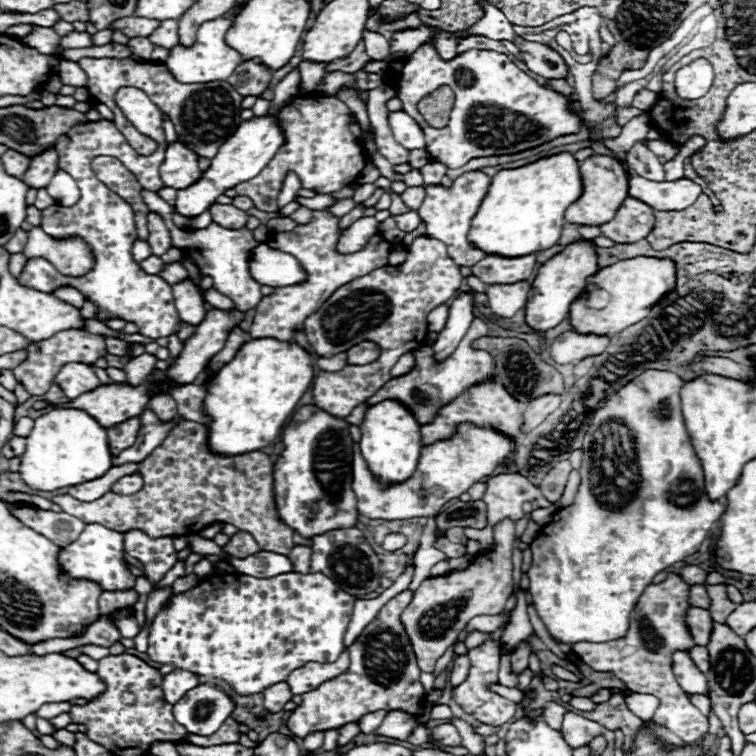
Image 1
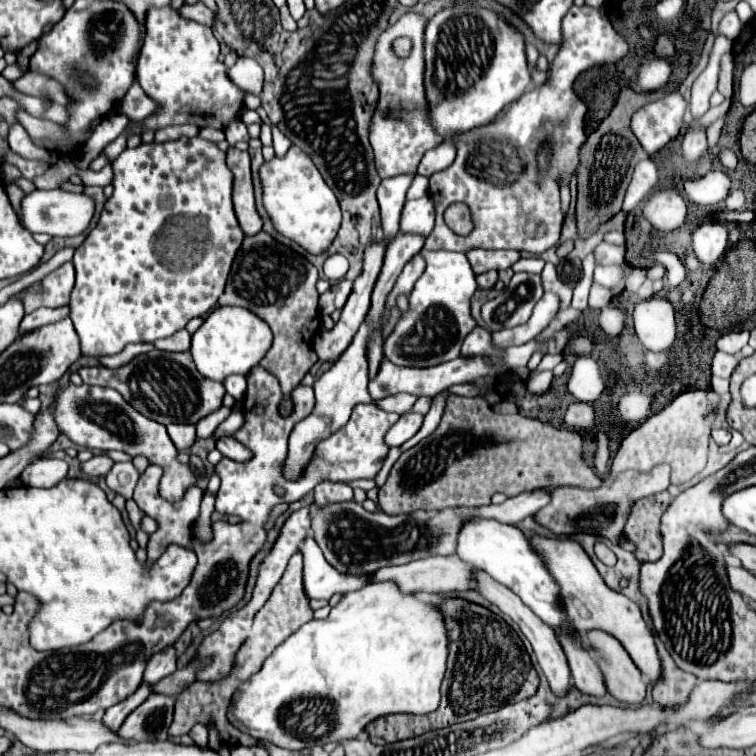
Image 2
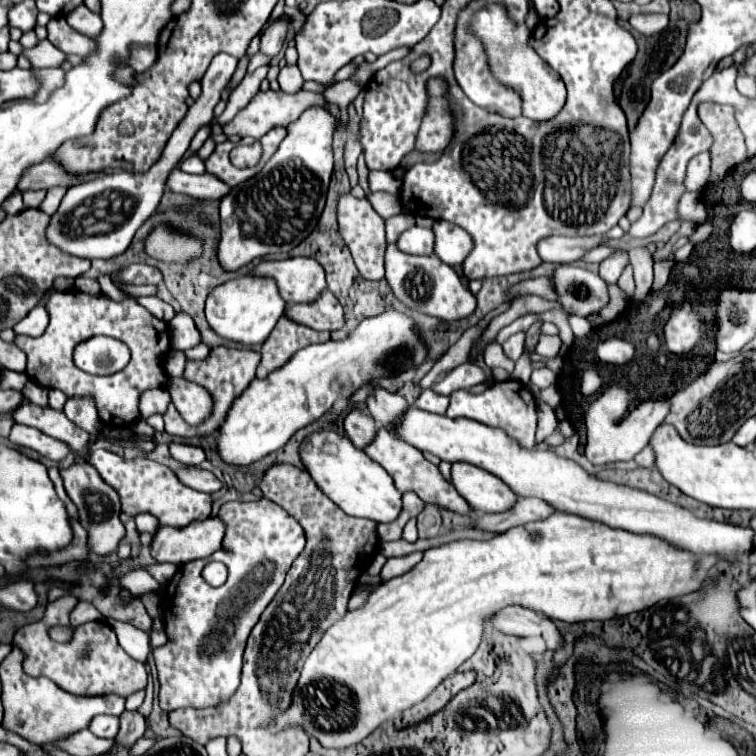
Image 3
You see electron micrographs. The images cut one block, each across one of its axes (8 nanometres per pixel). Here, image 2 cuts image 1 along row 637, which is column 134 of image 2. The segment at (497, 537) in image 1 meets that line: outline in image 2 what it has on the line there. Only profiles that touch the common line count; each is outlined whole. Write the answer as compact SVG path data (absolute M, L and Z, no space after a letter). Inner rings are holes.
M68 384L68 386L64 386L62 390L58 390L58 404L56 404L56 414L54 414L54 418L56 418L56 424L58 424L60 432L64 432L64 434L66 434L74 444L78 444L78 446L94 446L94 450L122 450L122 452L126 452L126 454L132 454L132 458L140 454L140 456L146 456L150 464L162 466L162 468L170 474L170 478L174 480L174 498L170 498L170 500L182 498L184 492L186 492L190 486L194 486L196 480L198 480L194 468L192 468L190 464L182 464L182 462L178 460L178 450L176 450L176 446L172 444L166 428L164 428L162 424L146 418L144 414L136 412L136 410L120 396L120 392L116 392L116 390L112 390L112 388L88 386L88 384L82 384L82 386Z

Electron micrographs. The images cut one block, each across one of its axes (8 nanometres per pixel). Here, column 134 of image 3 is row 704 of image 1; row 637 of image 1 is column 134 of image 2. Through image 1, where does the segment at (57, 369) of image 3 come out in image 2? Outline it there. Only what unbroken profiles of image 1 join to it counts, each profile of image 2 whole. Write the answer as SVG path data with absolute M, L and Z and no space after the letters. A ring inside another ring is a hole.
M152 350L148 354L142 354L134 358L130 364L110 370L110 368L96 368L96 366L84 366L78 372L84 380L84 384L90 386L108 386L118 390L126 402L130 402L138 412L144 416L160 422L160 424L196 424L210 412L216 412L222 406L222 398L226 394L224 386L220 382L206 380L198 374L190 352L160 352Z

